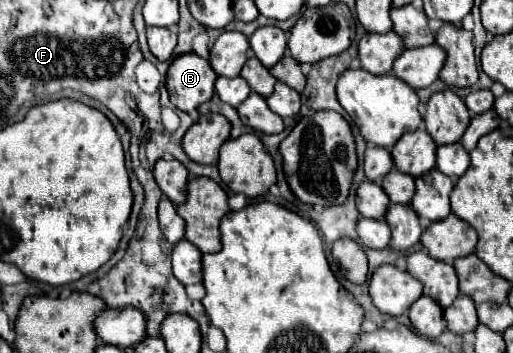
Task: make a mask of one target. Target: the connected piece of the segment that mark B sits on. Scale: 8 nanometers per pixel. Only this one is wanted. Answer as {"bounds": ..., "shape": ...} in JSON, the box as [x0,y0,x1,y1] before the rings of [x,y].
{"bounds":[167,53,217,111],"shape":[[[195,53],[175,57],[167,71],[167,91],[171,103],[181,111],[195,111],[213,97],[215,79],[217,73],[213,73],[207,59],[201,59]]]}

